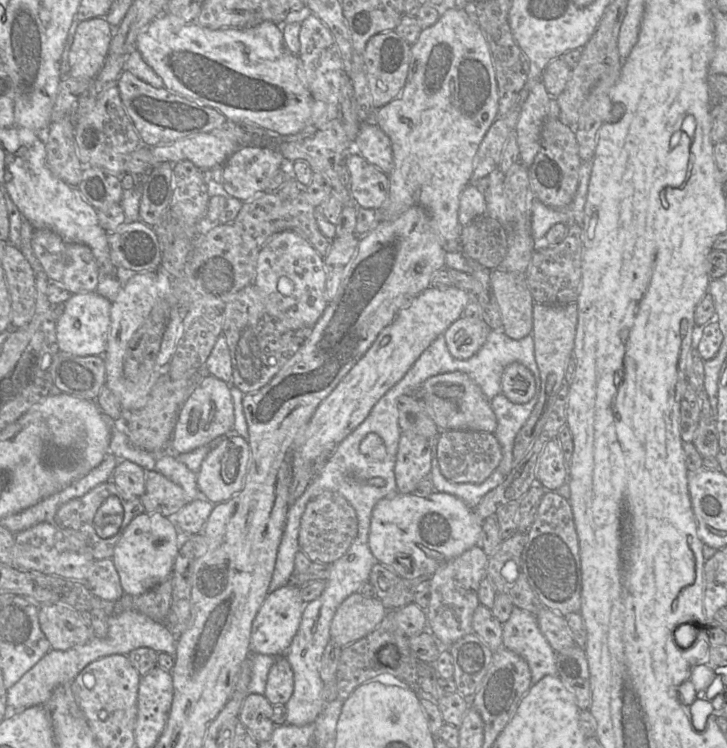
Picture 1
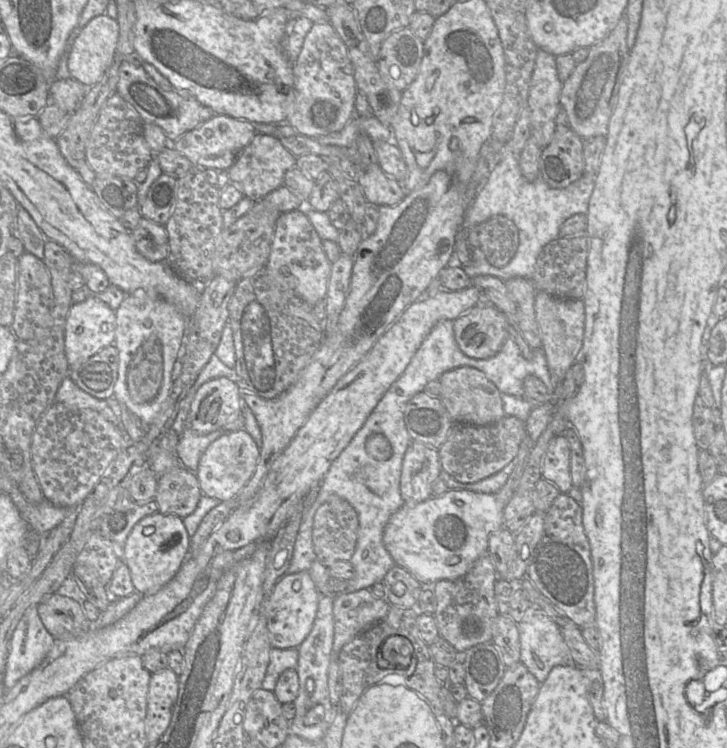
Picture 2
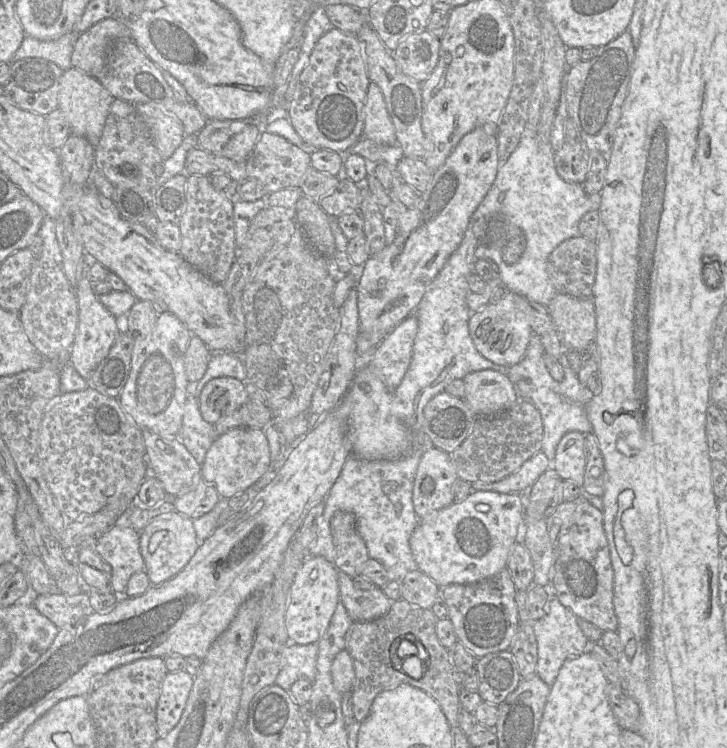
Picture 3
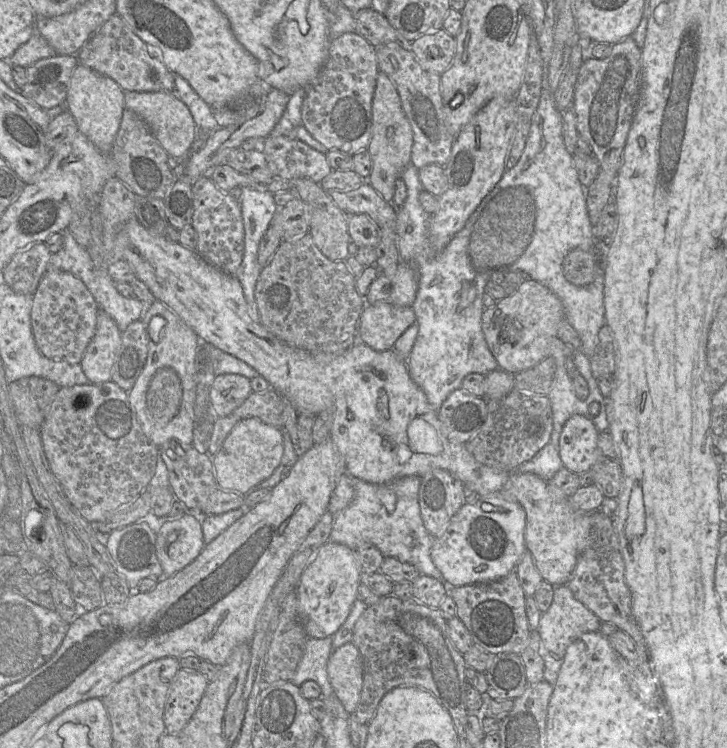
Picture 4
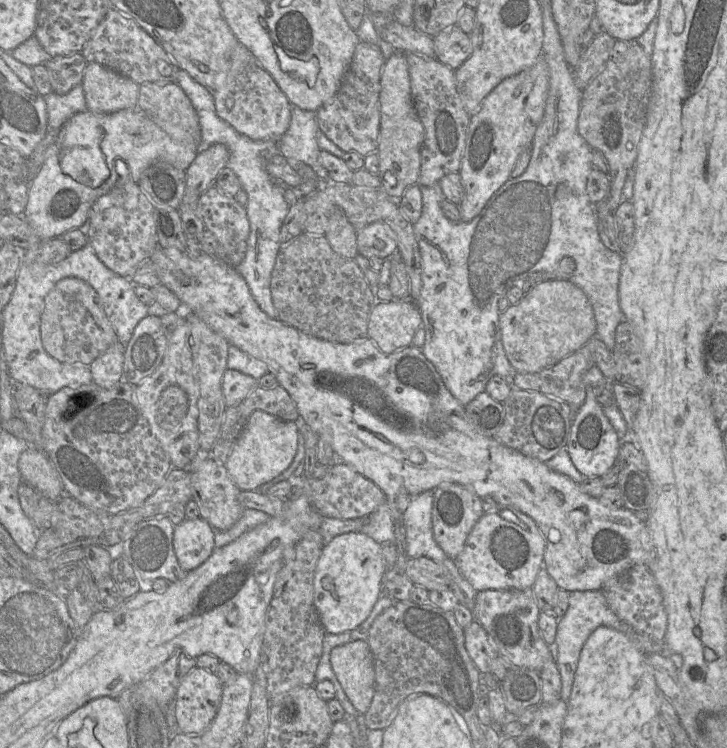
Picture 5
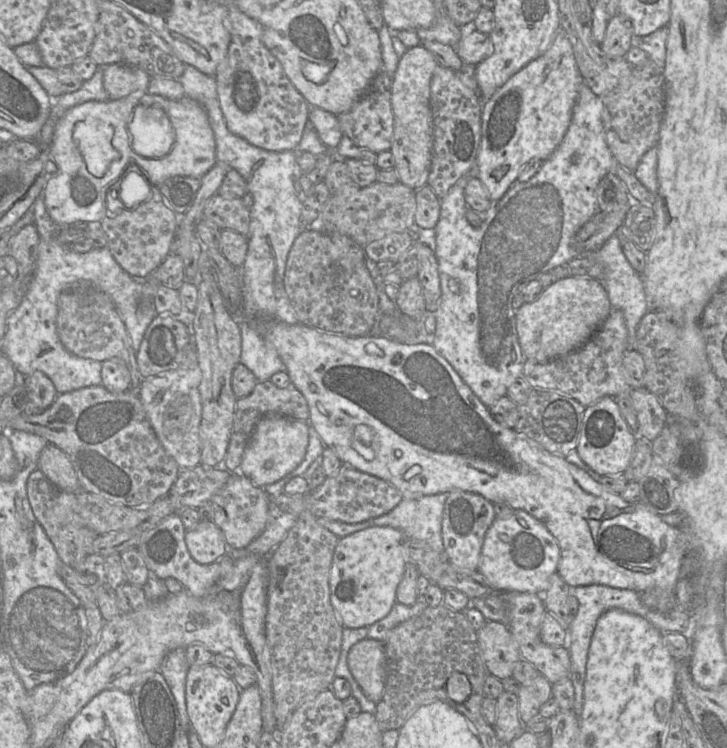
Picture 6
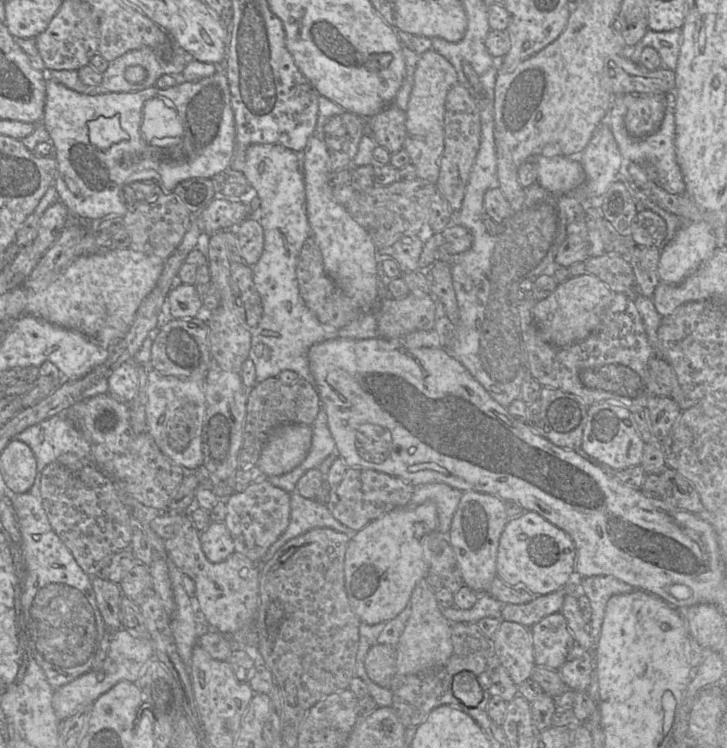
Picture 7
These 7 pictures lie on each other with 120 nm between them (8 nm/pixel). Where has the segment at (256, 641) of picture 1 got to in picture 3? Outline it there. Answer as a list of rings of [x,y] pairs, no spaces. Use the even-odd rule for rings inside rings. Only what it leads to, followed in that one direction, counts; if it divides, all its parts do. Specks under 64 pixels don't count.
[[[309,556],[293,578],[285,611],[285,629],[290,643],[317,643],[328,629],[331,617],[340,603],[339,571],[322,556]]]

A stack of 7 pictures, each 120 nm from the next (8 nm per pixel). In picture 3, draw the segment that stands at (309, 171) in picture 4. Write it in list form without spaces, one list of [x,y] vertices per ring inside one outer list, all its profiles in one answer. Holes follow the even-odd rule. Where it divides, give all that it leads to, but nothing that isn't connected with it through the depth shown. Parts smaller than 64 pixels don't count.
[[[262,131],[253,151],[245,160],[248,178],[257,179],[269,193],[298,187],[303,177],[311,168],[310,153],[305,152],[285,138],[267,131]]]

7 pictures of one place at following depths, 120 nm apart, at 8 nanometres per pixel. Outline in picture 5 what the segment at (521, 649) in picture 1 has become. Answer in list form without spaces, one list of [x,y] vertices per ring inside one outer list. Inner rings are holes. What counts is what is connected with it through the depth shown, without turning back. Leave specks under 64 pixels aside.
[[[568,591],[569,605],[566,613],[558,619],[556,638],[553,646],[554,661],[558,667],[561,677],[561,699],[569,701],[574,676],[578,665],[581,649],[591,633],[600,626],[613,628],[622,633],[633,633],[628,625],[621,621],[607,604],[603,591]]]

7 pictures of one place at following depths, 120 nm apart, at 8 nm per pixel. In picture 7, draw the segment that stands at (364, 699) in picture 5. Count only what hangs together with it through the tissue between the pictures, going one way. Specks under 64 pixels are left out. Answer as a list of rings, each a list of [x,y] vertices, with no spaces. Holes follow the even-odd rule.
[[[376,644],[365,657],[364,667],[372,682],[382,688],[390,688],[396,674],[397,653],[395,647]]]

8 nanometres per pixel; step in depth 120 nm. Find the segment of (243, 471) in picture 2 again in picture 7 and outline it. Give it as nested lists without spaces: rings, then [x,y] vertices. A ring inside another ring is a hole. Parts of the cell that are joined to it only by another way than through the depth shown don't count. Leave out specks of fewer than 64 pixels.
[[[288,423],[268,435],[256,466],[266,477],[290,472],[307,456],[312,442],[312,427]]]

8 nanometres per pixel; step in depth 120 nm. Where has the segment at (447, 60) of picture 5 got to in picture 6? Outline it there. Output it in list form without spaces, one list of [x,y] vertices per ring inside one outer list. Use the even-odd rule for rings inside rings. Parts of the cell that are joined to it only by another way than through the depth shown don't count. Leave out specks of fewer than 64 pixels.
[[[473,22],[462,26],[461,32],[458,44],[452,48],[464,64],[477,65],[493,54],[494,46],[490,36],[477,31]]]

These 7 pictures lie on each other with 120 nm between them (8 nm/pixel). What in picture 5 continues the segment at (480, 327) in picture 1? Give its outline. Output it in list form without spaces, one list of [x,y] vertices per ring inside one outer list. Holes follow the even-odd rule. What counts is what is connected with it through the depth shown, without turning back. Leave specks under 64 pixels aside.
[[[569,279],[544,281],[499,317],[505,355],[516,373],[536,373],[578,351],[596,334],[592,305],[583,290]]]

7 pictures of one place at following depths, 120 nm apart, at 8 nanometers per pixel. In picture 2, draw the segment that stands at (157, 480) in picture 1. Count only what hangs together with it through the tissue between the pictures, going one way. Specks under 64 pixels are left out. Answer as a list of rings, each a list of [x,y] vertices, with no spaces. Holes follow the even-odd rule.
[[[176,467],[158,476],[154,501],[161,514],[176,515],[183,519],[196,509],[202,496],[196,473],[185,467]]]

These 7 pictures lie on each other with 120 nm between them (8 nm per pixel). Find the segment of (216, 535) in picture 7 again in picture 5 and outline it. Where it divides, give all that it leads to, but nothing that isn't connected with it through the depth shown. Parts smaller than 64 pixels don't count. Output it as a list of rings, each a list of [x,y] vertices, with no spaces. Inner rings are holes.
[[[185,519],[174,526],[173,548],[180,567],[188,572],[204,563],[215,549],[215,530],[203,519]]]

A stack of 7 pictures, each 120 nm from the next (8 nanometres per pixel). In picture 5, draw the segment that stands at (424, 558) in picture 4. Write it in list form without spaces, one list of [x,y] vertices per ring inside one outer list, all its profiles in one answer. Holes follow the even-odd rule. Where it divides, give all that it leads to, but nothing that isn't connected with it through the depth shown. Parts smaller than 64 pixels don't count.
[[[425,491],[413,498],[400,496],[395,502],[386,499],[371,515],[363,518],[367,519],[367,522],[362,528],[361,533],[369,536],[380,545],[393,543],[397,548],[403,546],[405,554],[409,559],[424,557],[443,567],[450,576],[450,591],[457,597],[460,604],[472,611],[478,592],[461,575],[455,561],[450,559],[434,540],[432,529],[432,502],[433,491]]]

